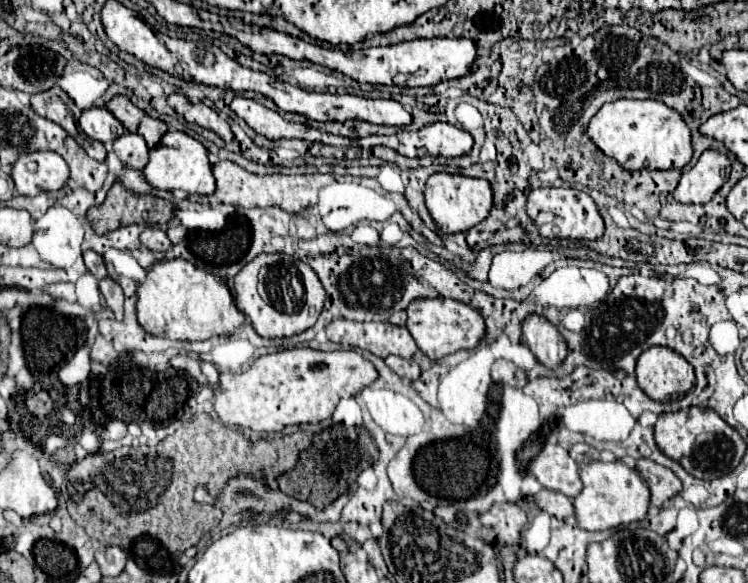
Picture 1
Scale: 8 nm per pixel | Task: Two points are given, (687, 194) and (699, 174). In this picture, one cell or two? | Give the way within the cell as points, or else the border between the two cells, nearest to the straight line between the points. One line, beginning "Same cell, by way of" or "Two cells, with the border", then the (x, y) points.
Same cell, by way of (688, 195)

